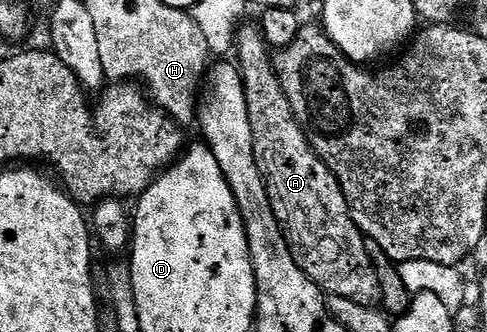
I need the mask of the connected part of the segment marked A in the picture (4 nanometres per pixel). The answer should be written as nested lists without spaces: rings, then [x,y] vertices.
[[[242,24],[236,31],[236,49],[235,64],[241,72],[247,95],[255,159],[259,163],[275,219],[279,219],[295,263],[329,297],[343,295],[343,299],[363,303],[363,307],[380,306],[379,275],[371,263],[371,255],[367,255],[367,238],[351,219],[349,204],[336,175],[313,150],[313,144],[293,115],[266,34],[261,34],[253,25]]]

